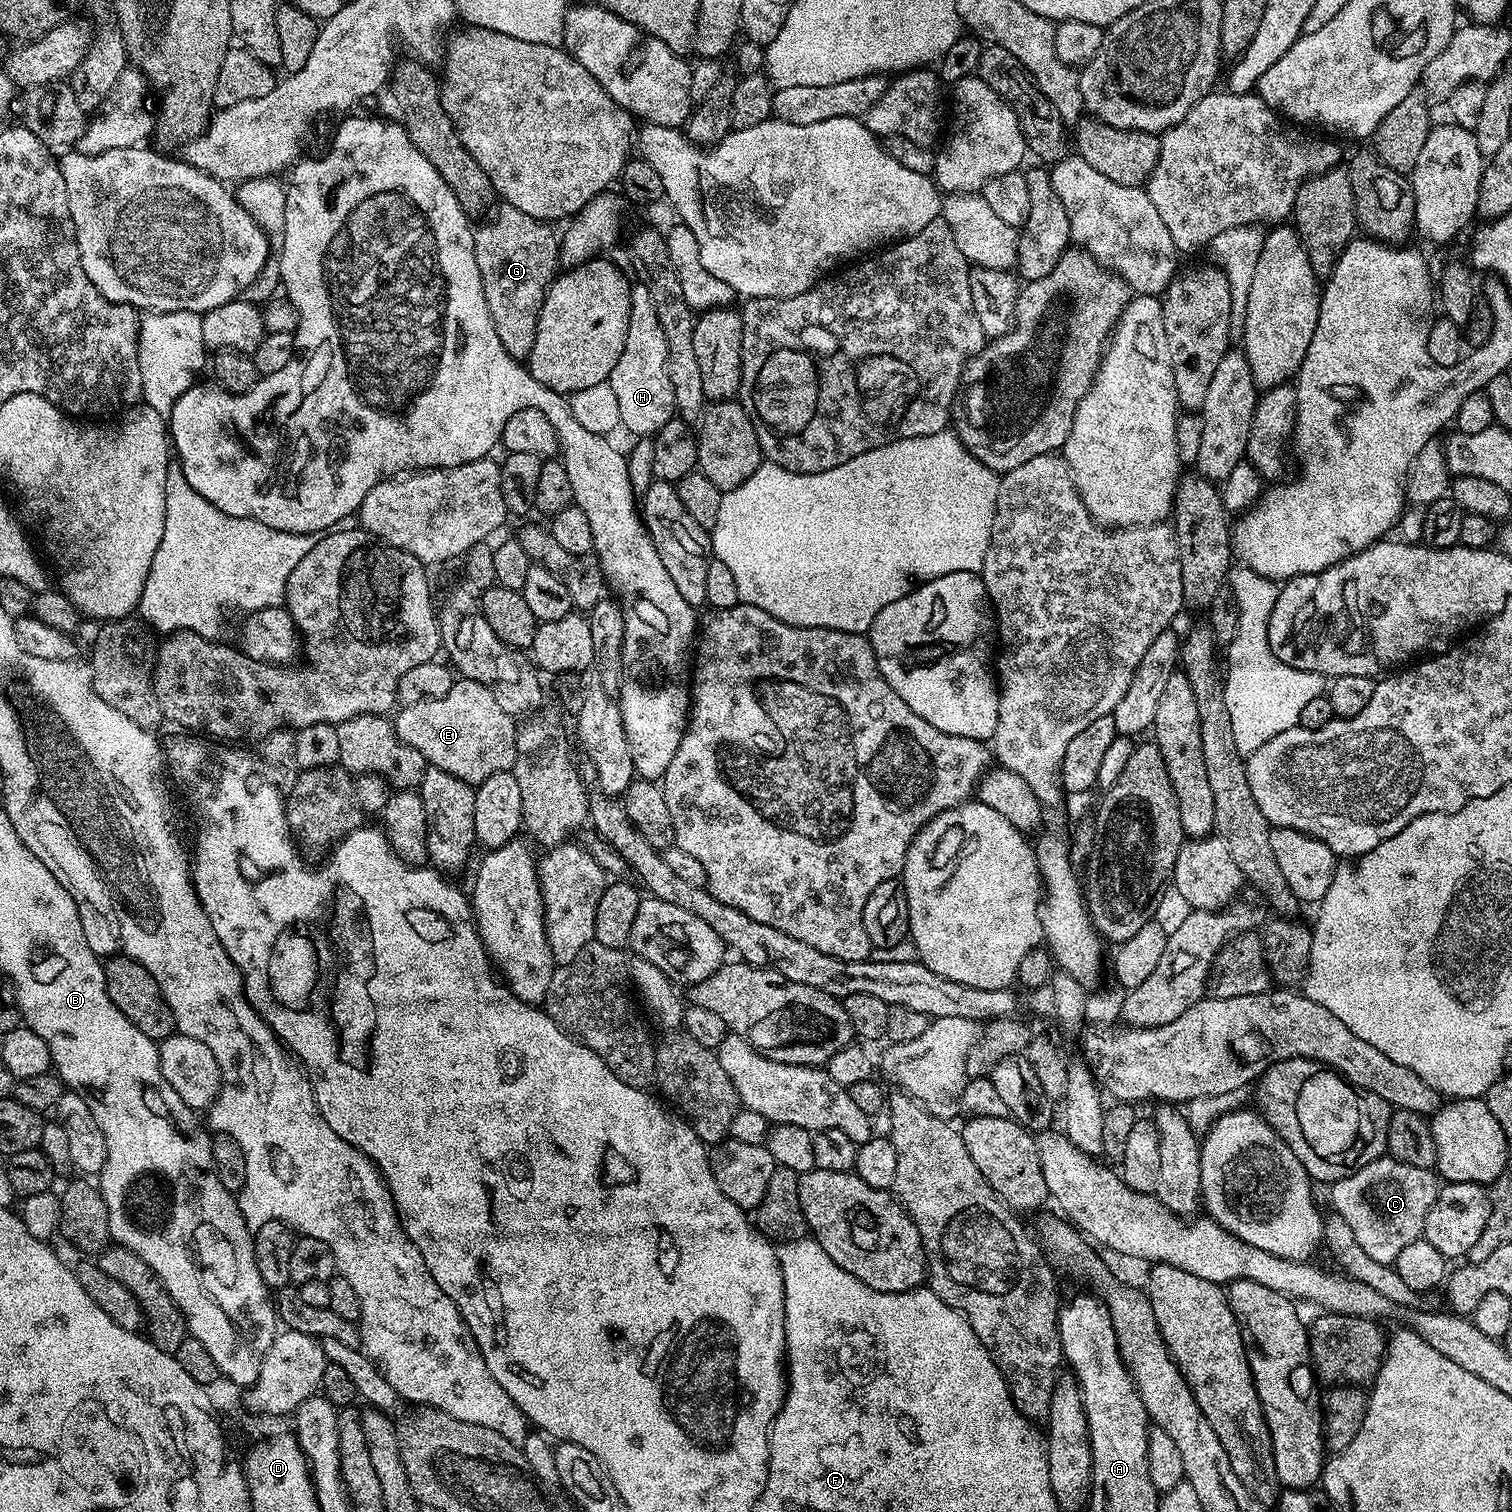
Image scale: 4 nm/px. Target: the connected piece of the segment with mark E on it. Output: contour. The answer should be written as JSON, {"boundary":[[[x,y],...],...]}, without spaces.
{"boundary":[[[457,679],[442,698],[403,705],[394,723],[402,742],[421,752],[431,767],[446,770],[467,784],[479,786],[495,772],[512,770],[516,764],[517,721],[502,710],[490,689],[473,680]]]}

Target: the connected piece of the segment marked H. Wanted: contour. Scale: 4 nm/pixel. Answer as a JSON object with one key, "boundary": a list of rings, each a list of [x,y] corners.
{"boundary":[[[647,283],[632,284],[630,302],[630,330],[626,330],[626,346],[622,346],[622,358],[608,376],[606,383],[618,398],[620,428],[633,432],[633,437],[648,438],[666,422],[673,419],[676,408],[674,377],[666,374],[666,334],[658,322],[656,308],[652,304],[652,289]]]}

